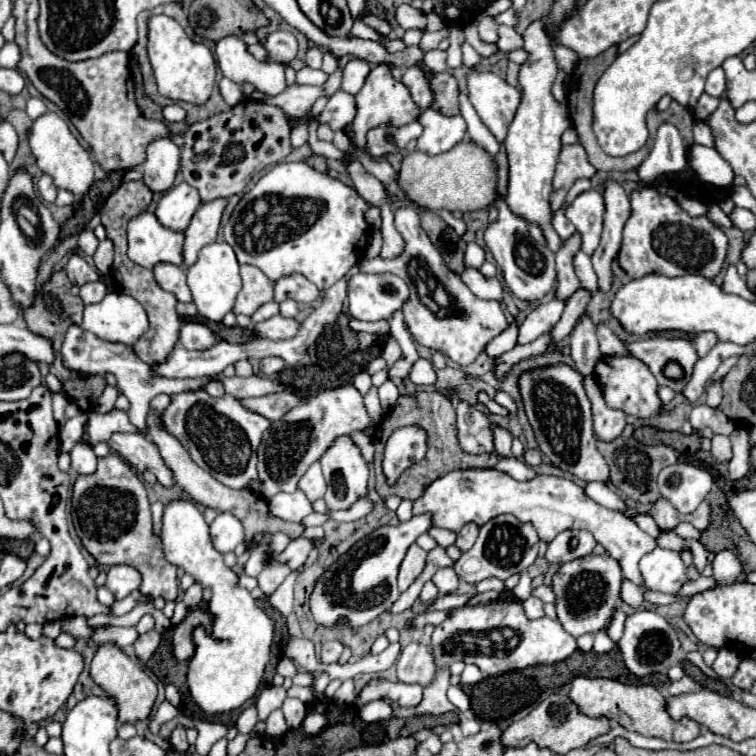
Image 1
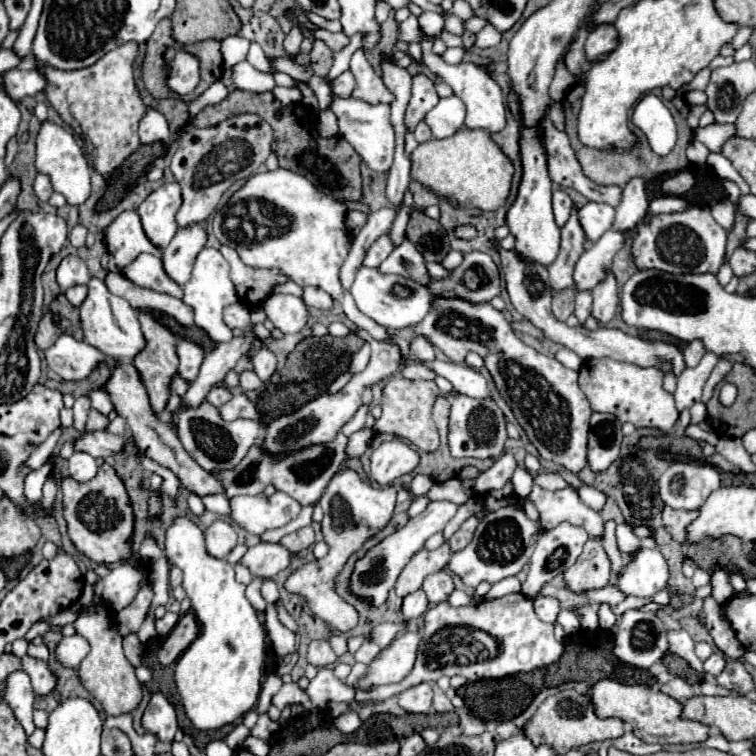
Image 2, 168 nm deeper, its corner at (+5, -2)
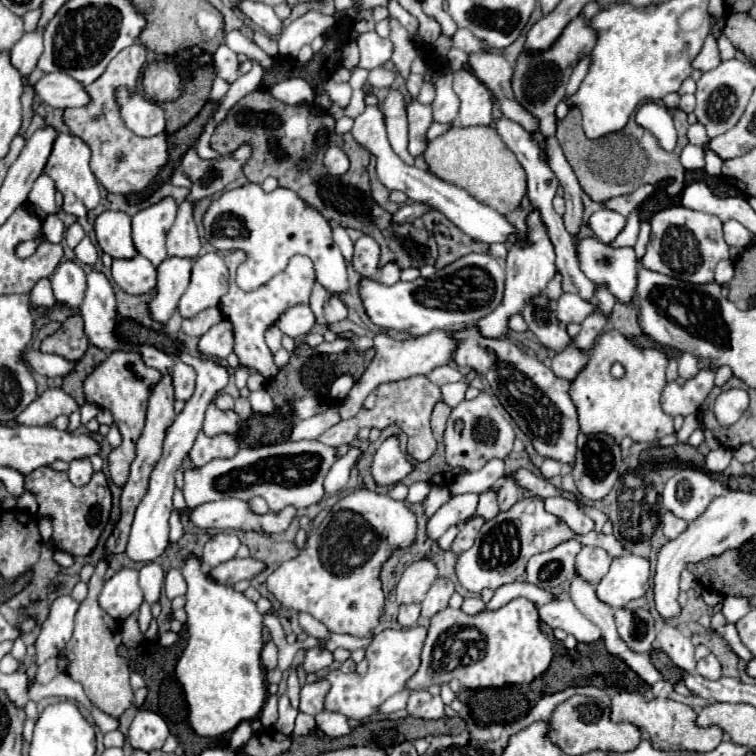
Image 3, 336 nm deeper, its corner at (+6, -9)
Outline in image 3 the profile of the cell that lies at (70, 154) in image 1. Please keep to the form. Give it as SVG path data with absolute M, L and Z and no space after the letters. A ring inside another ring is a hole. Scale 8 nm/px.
M59 134L55 144L53 144L53 152L47 160L45 166L45 174L51 176L55 180L57 190L63 194L63 206L61 210L73 216L85 216L89 210L99 206L99 182L95 178L95 174L89 168L89 158L91 158L91 148L87 146L87 142L83 142L79 136L73 134Z

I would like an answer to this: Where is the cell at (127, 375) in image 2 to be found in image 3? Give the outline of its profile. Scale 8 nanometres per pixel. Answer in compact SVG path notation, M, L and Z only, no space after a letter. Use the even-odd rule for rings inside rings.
M113 350L105 362L101 362L93 372L87 376L83 384L85 400L93 402L113 414L115 426L119 426L123 444L115 448L109 454L109 474L113 484L123 486L129 474L129 466L133 462L133 452L135 452L135 442L141 436L143 426L147 416L147 400L151 394L151 388L163 378L161 372L155 368L149 368L139 352L127 352L127 350Z

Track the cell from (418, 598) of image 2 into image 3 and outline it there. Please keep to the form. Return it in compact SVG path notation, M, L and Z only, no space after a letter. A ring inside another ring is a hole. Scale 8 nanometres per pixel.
M409 604L409 606L401 606L399 608L399 624L403 628L409 628L409 626L415 626L417 620L419 620L419 610L421 606L419 604Z

